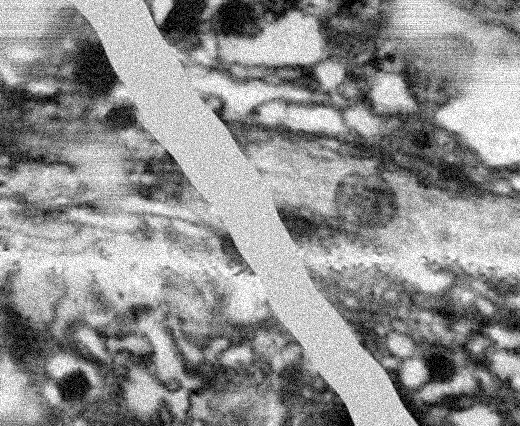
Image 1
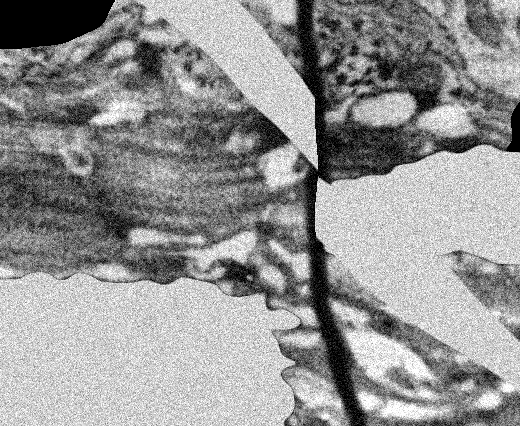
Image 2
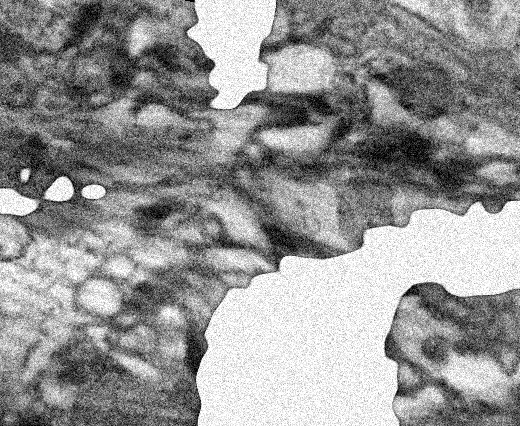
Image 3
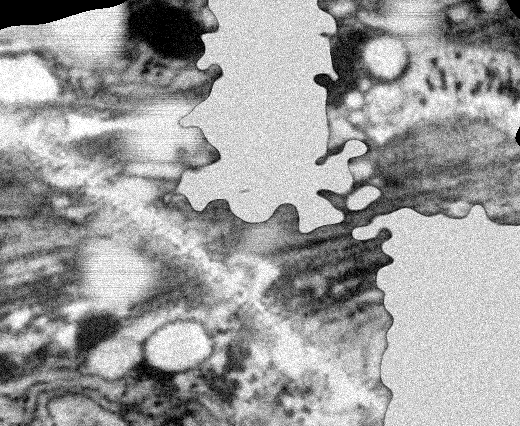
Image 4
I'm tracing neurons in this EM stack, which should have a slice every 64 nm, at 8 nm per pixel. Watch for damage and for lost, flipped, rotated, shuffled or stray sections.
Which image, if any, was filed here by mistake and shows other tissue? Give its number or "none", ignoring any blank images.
none

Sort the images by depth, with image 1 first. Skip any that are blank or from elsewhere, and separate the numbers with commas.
1, 3, 2, 4

